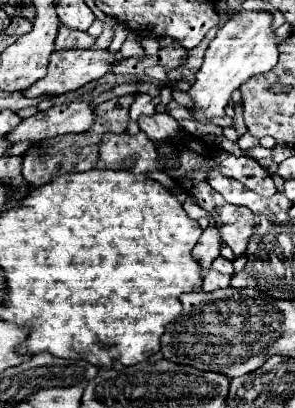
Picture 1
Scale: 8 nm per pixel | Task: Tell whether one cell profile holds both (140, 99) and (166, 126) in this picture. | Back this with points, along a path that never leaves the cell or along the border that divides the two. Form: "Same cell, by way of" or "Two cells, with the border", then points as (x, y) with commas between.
Two cells, with the border (137, 121), (142, 115), (154, 116), (158, 109)

